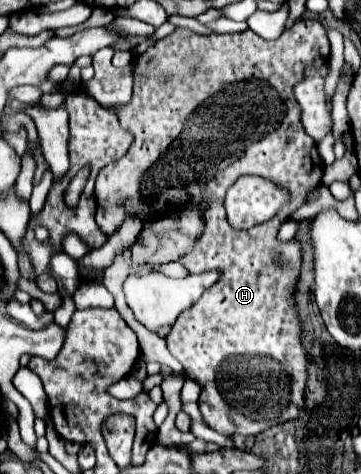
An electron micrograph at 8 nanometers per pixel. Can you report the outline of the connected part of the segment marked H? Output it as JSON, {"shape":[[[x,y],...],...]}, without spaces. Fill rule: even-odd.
{"shape":[[[300,19],[294,23],[294,27],[290,27],[288,31],[284,31],[278,39],[274,41],[266,41],[262,37],[258,37],[252,29],[246,29],[242,33],[230,33],[230,35],[210,35],[210,37],[200,37],[188,29],[176,29],[174,33],[170,33],[168,37],[160,39],[156,45],[148,47],[140,57],[134,59],[134,95],[132,95],[132,103],[128,107],[122,107],[118,117],[120,117],[120,125],[122,129],[126,129],[128,133],[134,135],[134,141],[128,149],[128,153],[110,163],[108,167],[104,167],[99,172],[95,182],[95,199],[97,202],[97,209],[95,214],[95,221],[102,229],[102,233],[106,237],[112,237],[120,225],[132,217],[132,209],[140,209],[138,211],[138,219],[142,225],[150,223],[152,219],[158,219],[160,217],[160,209],[164,209],[164,203],[158,203],[156,201],[156,195],[154,193],[178,193],[178,191],[186,191],[186,195],[182,197],[182,201],[190,201],[190,203],[196,203],[196,205],[202,205],[204,203],[204,213],[202,213],[202,221],[204,221],[204,233],[202,237],[196,241],[196,245],[184,253],[180,257],[180,263],[184,265],[186,261],[186,269],[204,269],[204,271],[220,271],[220,279],[206,289],[206,293],[202,293],[202,297],[198,299],[198,303],[194,307],[190,307],[188,311],[184,311],[180,315],[180,319],[176,321],[174,329],[168,333],[166,337],[166,345],[170,349],[170,353],[188,369],[188,379],[192,381],[198,381],[200,387],[204,389],[204,393],[200,393],[200,413],[202,413],[202,419],[212,427],[216,429],[218,433],[224,433],[224,435],[256,435],[272,425],[280,425],[284,421],[290,421],[290,419],[296,419],[302,409],[304,409],[304,385],[306,385],[306,363],[304,363],[304,349],[300,345],[300,327],[298,327],[298,319],[296,319],[296,309],[294,309],[294,299],[292,299],[292,291],[294,291],[294,285],[296,285],[296,279],[298,279],[298,271],[300,271],[300,245],[296,241],[290,241],[290,243],[280,243],[276,239],[276,233],[280,229],[280,225],[288,219],[288,215],[300,207],[304,203],[304,195],[316,187],[320,183],[320,171],[322,171],[322,159],[316,151],[316,145],[312,141],[312,137],[308,137],[302,129],[302,123],[300,123],[300,107],[296,107],[296,101],[294,101],[294,95],[292,95],[292,87],[304,77],[304,69],[306,65],[314,65],[314,67],[320,67],[320,63],[324,63],[330,55],[330,41],[328,41],[328,35],[326,35],[326,29],[318,23],[318,21],[310,21],[310,19]],[[240,175],[258,175],[258,177],[264,177],[264,179],[270,179],[270,181],[276,181],[278,187],[284,187],[290,195],[290,201],[270,219],[270,221],[264,221],[248,231],[242,231],[242,229],[234,229],[228,219],[226,219],[226,213],[222,209],[222,201],[226,197],[226,191],[234,185],[234,181],[240,177]]]}

